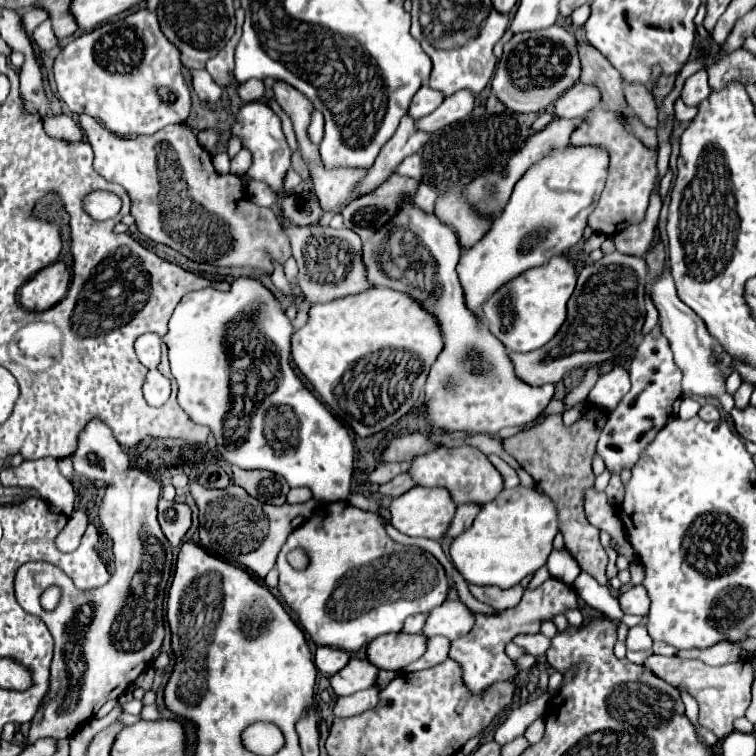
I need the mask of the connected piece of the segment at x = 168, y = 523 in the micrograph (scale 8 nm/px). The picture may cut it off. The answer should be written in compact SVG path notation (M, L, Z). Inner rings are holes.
M160 498L158 504L158 522L162 526L162 532L166 534L172 548L178 548L182 544L184 534L190 530L192 524L192 510L188 504L180 502L168 502Z

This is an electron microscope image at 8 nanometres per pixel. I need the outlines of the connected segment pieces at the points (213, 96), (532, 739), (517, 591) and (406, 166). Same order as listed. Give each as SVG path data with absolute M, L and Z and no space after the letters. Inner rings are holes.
M190 70L190 76L192 76L192 88L202 102L214 104L220 100L222 88L218 84L214 84L214 80L210 78L210 74L206 70Z
M536 720L534 724L530 724L530 728L528 728L526 734L524 734L524 738L526 738L530 744L540 742L542 736L544 736L544 720Z
M518 584L510 590L500 590L500 588L482 588L482 586L470 586L470 592L484 604L490 604L496 610L508 610L518 604L524 596L524 588Z
M420 154L408 156L408 158L398 166L398 174L410 176L410 178L422 182L422 176L424 176L424 174L422 174L422 156L420 156Z

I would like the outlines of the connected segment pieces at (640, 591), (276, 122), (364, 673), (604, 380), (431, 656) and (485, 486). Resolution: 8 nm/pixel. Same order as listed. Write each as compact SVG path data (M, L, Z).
M632 586L624 594L620 594L620 606L626 614L646 616L650 610L650 600L642 586Z
M250 102L240 108L238 118L232 124L232 134L240 136L244 140L242 142L244 148L248 148L252 152L252 166L246 174L250 178L266 182L278 194L284 186L284 178L290 168L290 148L288 148L284 132L282 132L280 116L276 112L272 112L272 108L262 102Z
M350 658L350 662L346 664L346 668L338 674L334 674L330 678L330 684L336 692L336 696L350 696L354 692L366 690L376 686L376 678L378 678L378 668L374 664L370 664L364 658Z
M616 364L608 374L602 374L598 378L596 386L588 394L588 402L606 412L612 412L628 390L630 390L628 370L620 364Z
M434 636L428 640L428 650L422 658L418 658L416 662L412 662L410 672L418 672L418 670L426 670L432 668L436 664L442 664L448 658L450 652L450 640L446 640L444 636Z
M472 446L438 448L426 456L414 458L410 474L418 486L444 486L444 488L448 488L452 492L456 504L464 504L464 502L486 504L486 502L494 500L504 490L502 474L478 448L472 448Z

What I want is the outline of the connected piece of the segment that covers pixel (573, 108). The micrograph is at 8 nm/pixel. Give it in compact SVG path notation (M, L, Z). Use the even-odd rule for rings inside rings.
M578 82L556 100L554 114L560 118L578 118L600 106L600 102L602 92L594 84Z

